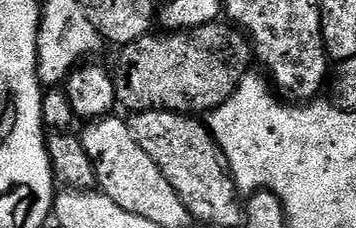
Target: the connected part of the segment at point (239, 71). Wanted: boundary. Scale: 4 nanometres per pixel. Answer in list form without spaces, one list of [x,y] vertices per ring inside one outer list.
[[[216,21],[209,25],[201,25],[195,29],[188,31],[173,31],[155,35],[156,33],[148,33],[140,37],[137,41],[126,44],[122,48],[123,51],[119,55],[119,60],[113,66],[113,78],[115,80],[115,97],[120,108],[128,107],[128,112],[138,113],[140,111],[172,111],[178,115],[190,115],[192,117],[202,116],[204,113],[210,112],[212,107],[219,107],[225,101],[229,101],[229,97],[237,89],[237,85],[249,73],[247,67],[253,63],[253,48],[250,39],[239,30],[238,27],[227,21]]]

